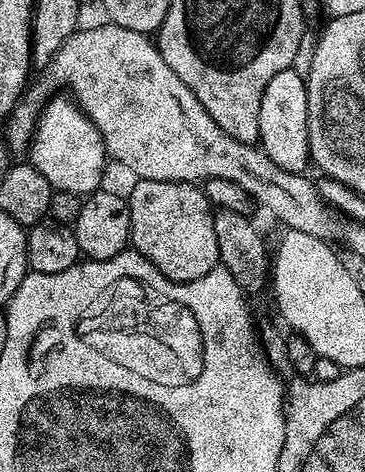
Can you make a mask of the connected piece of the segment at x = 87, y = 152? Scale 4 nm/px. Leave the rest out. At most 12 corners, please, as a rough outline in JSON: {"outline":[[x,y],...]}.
{"outline":[[72,98],[36,120],[29,161],[52,190],[102,186],[106,147]]}

